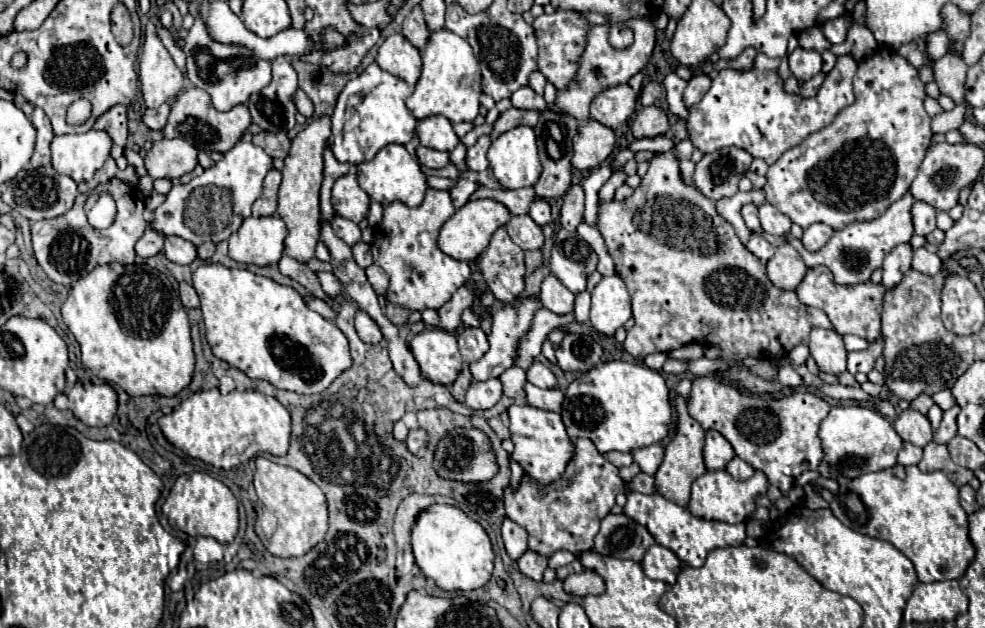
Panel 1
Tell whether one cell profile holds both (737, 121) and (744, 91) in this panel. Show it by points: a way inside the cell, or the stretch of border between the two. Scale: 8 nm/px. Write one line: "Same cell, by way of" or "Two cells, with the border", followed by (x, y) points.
Same cell, by way of (749, 105)

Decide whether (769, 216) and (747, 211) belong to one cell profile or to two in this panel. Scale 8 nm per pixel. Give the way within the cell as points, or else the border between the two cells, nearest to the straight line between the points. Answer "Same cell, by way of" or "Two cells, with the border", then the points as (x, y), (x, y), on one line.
Two cells, with the border (759, 207), (758, 218), (760, 219), (761, 232)

